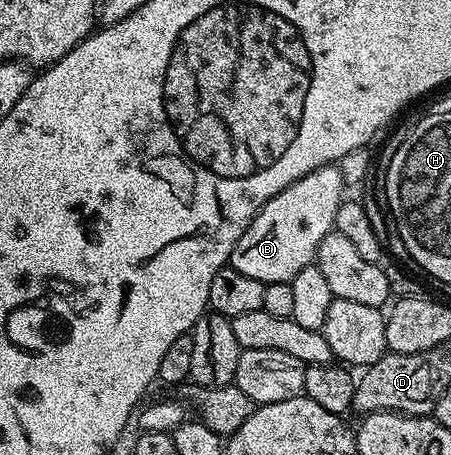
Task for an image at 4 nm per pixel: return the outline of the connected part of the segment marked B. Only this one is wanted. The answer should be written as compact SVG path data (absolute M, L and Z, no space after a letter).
M336 164L325 165L322 169L303 175L298 181L291 183L291 187L279 191L279 195L275 195L257 212L247 231L243 231L243 235L229 252L228 268L240 271L242 275L248 275L250 279L259 279L264 285L284 281L292 283L295 275L303 271L303 267L314 264L323 235L334 232L335 215L346 196L345 192L347 192L347 186Z

